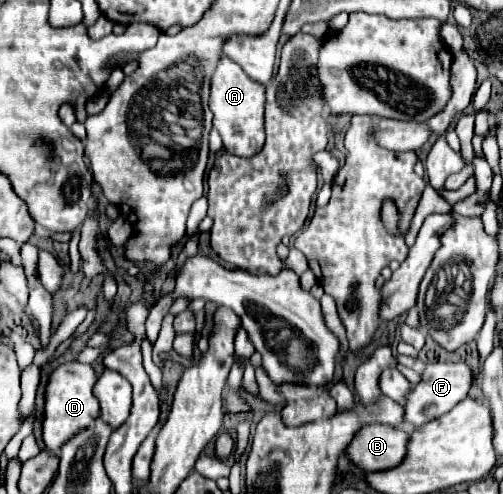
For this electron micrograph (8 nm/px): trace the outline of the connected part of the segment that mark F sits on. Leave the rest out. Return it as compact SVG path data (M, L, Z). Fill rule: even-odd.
M427 364L425 370L421 372L421 382L413 384L411 392L405 396L403 422L419 428L429 420L435 420L441 414L449 412L457 402L461 402L467 396L471 388L471 380L473 374L465 364Z

